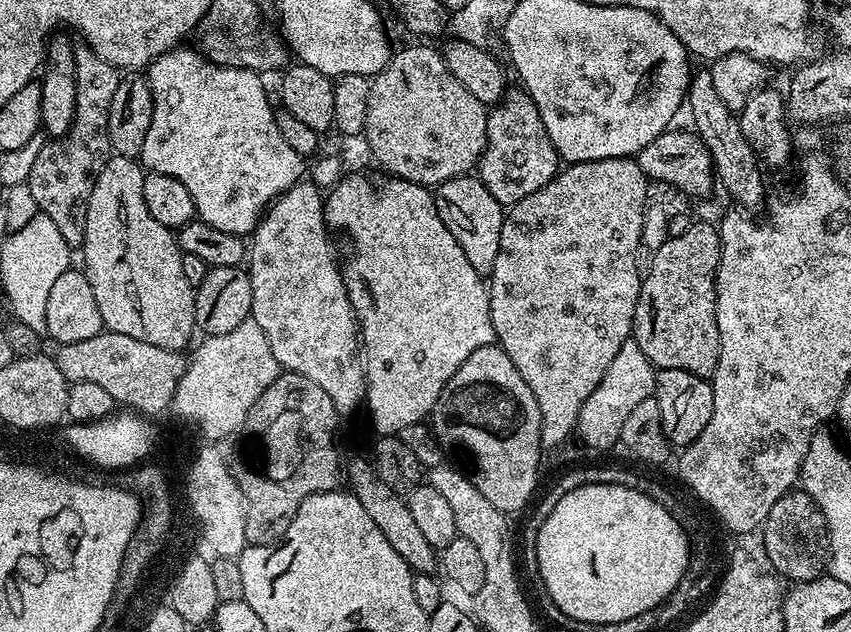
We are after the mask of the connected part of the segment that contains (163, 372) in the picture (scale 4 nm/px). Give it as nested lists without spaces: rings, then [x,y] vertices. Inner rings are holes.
[[[107,330],[94,334],[94,338],[85,338],[83,342],[59,345],[55,350],[58,370],[62,370],[69,384],[94,382],[109,392],[117,405],[125,404],[125,409],[148,418],[156,418],[159,412],[169,411],[186,365],[180,352],[162,350],[160,346],[150,346],[150,342],[138,342],[138,338]]]

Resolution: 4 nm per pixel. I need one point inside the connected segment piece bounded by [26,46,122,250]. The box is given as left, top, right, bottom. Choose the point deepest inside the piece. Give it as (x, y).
(60, 181)

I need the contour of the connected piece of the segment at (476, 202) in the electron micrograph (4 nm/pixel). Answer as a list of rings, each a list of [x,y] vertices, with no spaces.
[[[479,175],[455,176],[446,182],[435,185],[436,212],[446,222],[450,234],[462,246],[462,254],[470,258],[470,266],[481,274],[491,273],[494,258],[498,258],[498,238],[502,234],[502,222],[506,215],[505,209],[486,190]]]

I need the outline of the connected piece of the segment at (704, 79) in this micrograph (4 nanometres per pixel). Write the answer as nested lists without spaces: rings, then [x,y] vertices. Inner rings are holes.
[[[697,69],[688,84],[686,97],[686,111],[692,115],[691,127],[694,129],[700,141],[708,148],[712,155],[712,166],[715,175],[724,183],[724,188],[740,204],[752,204],[764,196],[764,176],[760,173],[758,156],[753,152],[751,145],[743,131],[739,129],[737,113],[731,112],[718,98],[718,90],[714,87],[714,78],[711,69]]]

